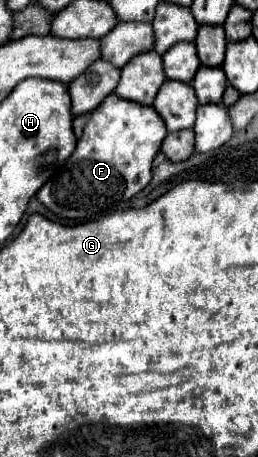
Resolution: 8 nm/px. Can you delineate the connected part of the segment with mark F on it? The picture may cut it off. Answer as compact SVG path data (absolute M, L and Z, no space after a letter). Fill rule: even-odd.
M107 96L93 112L73 120L77 148L59 172L37 192L41 204L69 220L95 220L111 212L111 206L125 202L151 182L151 166L157 156L167 126L153 106L143 106L121 96Z

